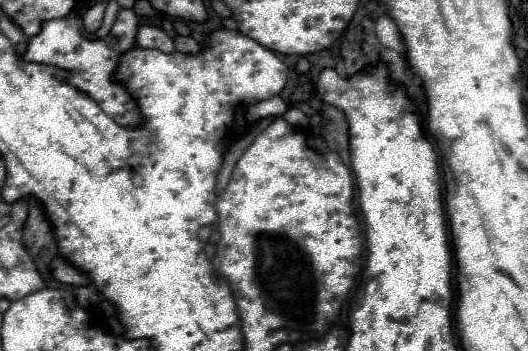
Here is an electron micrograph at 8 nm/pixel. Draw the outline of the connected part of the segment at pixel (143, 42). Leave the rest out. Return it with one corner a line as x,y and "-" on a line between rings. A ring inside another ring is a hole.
142,25
136,33
136,45
140,47
154,47
160,49
164,53
172,53
174,51
174,43
168,37
168,33
156,25

